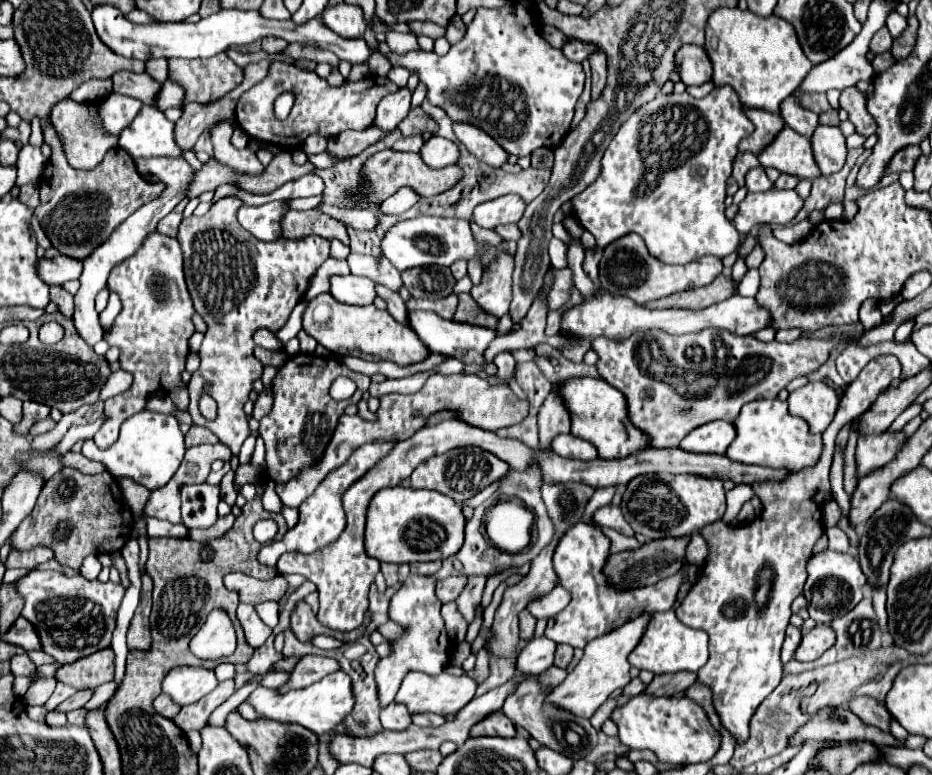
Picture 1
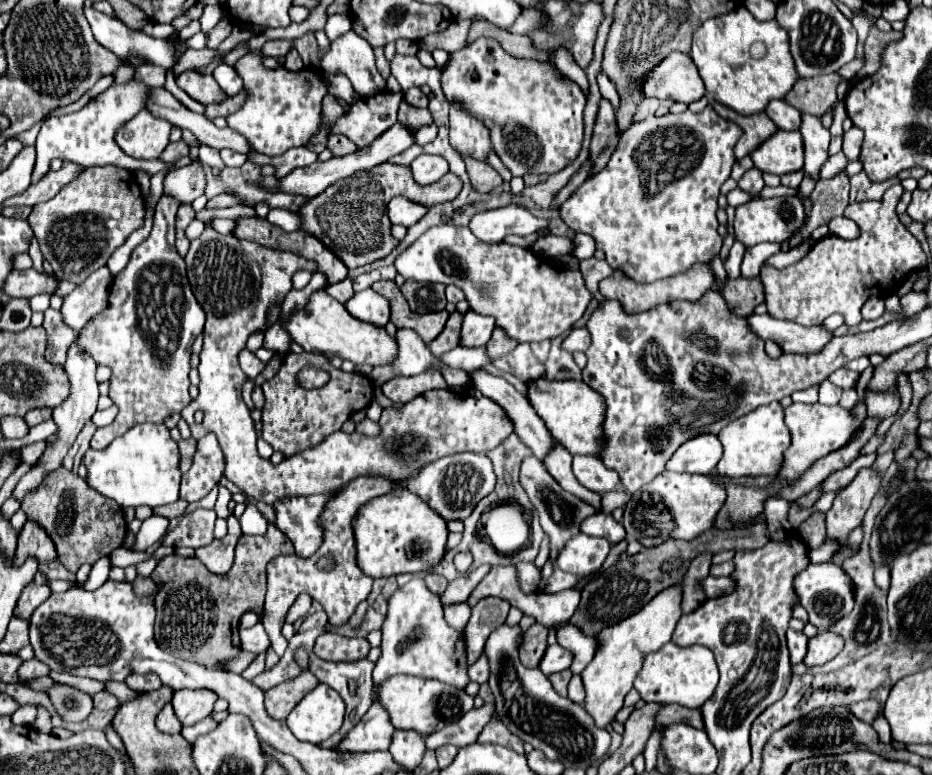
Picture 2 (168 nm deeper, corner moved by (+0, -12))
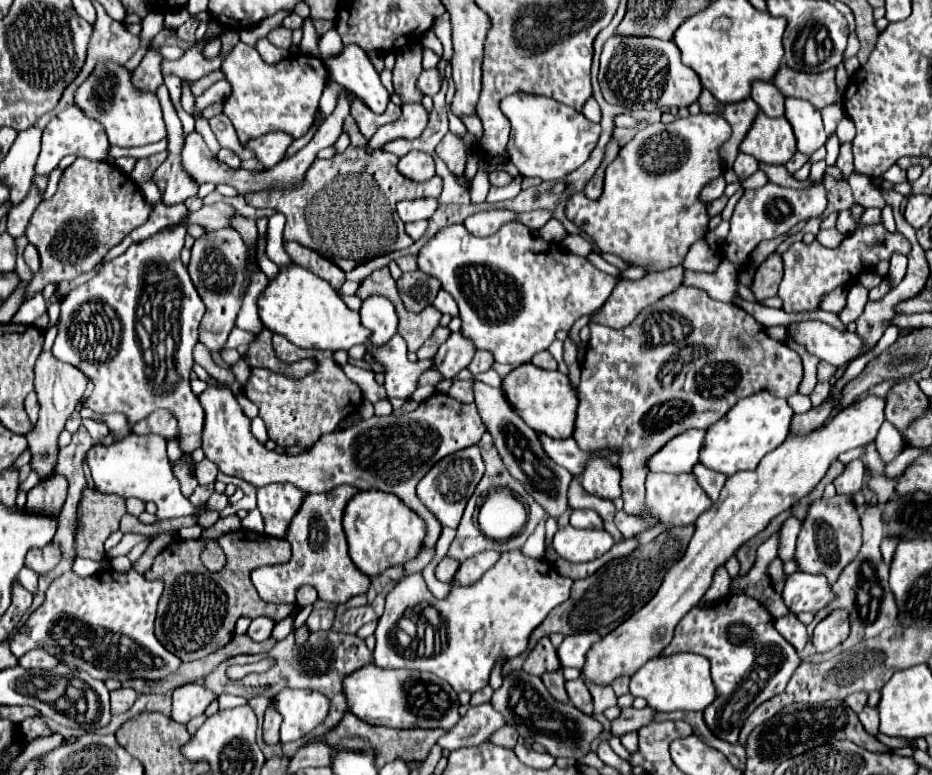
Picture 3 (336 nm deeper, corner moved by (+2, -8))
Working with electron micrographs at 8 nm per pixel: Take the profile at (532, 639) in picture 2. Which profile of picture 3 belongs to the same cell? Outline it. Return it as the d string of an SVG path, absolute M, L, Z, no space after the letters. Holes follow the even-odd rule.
M546 636L528 654L528 658L524 660L522 668L526 672L530 672L530 674L536 674L536 676L542 676L544 672L554 672L554 670L560 668L560 662L558 662L558 656L556 656L556 648L552 646L552 642Z

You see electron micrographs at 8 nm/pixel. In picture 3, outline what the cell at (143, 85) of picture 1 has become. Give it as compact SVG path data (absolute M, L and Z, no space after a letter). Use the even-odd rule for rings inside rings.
M270 132L270 134L258 136L254 140L248 140L244 144L244 148L254 150L256 158L262 162L264 168L272 168L272 166L276 166L282 160L282 156L284 156L284 152L286 152L286 148L290 144L292 144L292 138L288 134Z

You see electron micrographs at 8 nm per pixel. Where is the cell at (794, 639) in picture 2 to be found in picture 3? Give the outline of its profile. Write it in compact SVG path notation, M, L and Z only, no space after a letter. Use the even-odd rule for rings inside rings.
M788 614L784 618L776 620L776 630L796 648L796 652L802 652L806 642L808 642L808 634L806 634L806 626L794 616Z

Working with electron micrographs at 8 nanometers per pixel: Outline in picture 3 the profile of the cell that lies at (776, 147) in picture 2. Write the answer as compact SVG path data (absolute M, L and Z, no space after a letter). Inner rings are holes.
M760 112L740 150L764 164L786 164L796 152L790 122L786 118L768 118Z

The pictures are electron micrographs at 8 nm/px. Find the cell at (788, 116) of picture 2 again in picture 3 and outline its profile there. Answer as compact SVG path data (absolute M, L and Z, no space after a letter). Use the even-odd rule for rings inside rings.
M756 82L752 86L752 100L760 106L760 110L770 118L782 118L786 114L784 96L778 92L774 84Z

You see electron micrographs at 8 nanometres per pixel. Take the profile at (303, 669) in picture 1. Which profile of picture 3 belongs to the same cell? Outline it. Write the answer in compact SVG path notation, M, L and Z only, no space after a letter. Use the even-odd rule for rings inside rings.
M270 700L268 708L266 708L266 714L264 714L264 740L268 744L276 744L280 740L280 736L278 736L280 724L282 724L282 716L276 712L276 708Z

